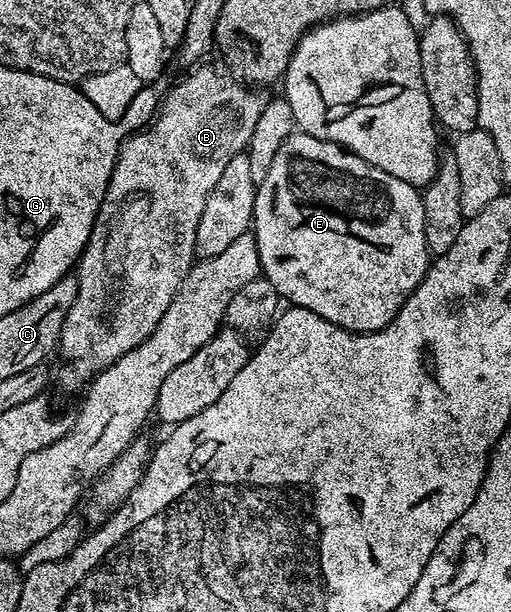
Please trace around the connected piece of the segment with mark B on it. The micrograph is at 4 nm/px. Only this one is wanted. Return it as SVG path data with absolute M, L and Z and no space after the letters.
M200 65L195 68L168 96L164 99L164 104L160 107L160 116L149 125L145 131L140 131L137 135L132 135L128 140L121 142L118 147L116 164L112 170L112 176L108 182L108 188L104 194L102 205L96 214L96 220L92 226L90 237L86 241L84 251L74 268L74 274L78 281L78 297L74 297L74 305L70 305L70 313L66 313L66 321L62 325L60 342L58 344L58 355L64 358L64 368L60 371L60 383L64 387L80 387L96 378L100 372L106 370L111 363L118 361L130 349L142 345L154 333L158 321L162 321L162 313L174 301L174 293L180 288L180 283L184 280L184 274L192 268L196 253L196 234L198 233L198 221L202 221L202 209L206 209L206 201L214 189L214 184L218 177L222 177L222 172L226 169L226 164L230 162L230 157L241 154L247 148L250 137L254 133L254 125L258 125L258 117L262 113L265 100L259 99L255 95L251 86L245 85L235 74L227 70L219 71L216 67L204 67Z

